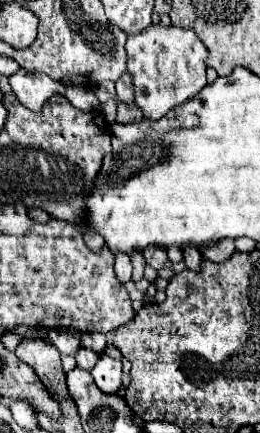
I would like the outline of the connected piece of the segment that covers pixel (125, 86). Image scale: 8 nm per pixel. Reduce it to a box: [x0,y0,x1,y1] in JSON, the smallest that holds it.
[116,73,134,103]

